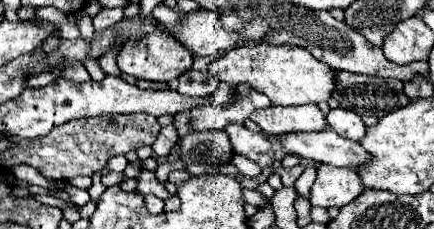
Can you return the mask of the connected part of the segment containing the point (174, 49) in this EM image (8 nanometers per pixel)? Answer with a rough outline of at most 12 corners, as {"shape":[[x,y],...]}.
{"shape":[[146,36],[142,48],[118,54],[124,74],[150,82],[176,80],[194,56],[182,44]]}

